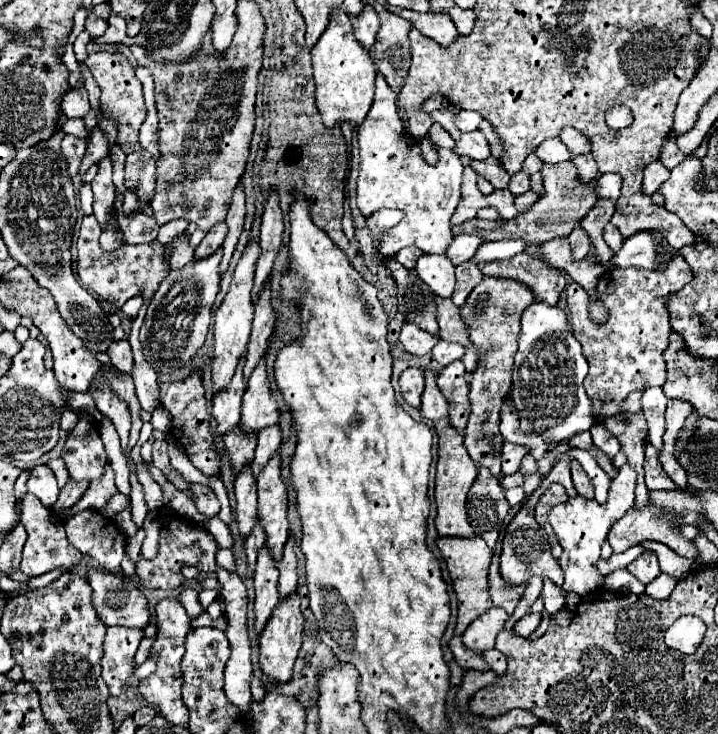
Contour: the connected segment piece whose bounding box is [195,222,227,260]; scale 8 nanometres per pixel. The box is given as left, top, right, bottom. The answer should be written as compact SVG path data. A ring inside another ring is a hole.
M219 222L217 226L213 226L213 230L207 232L207 236L203 238L203 242L197 246L195 250L195 258L207 258L209 254L215 254L217 248L221 246L221 242L225 240L225 234L227 234L227 226L225 222Z

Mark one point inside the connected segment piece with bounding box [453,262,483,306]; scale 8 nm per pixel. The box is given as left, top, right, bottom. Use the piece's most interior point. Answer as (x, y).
(468, 275)

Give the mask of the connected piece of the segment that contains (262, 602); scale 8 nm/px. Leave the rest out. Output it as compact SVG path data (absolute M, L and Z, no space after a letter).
M265 546L259 550L257 568L255 568L255 630L261 632L265 628L265 622L269 620L269 614L277 606L277 578L279 570L273 562L269 550Z

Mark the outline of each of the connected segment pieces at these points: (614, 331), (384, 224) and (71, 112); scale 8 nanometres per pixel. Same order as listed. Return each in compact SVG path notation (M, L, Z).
M673 256L665 268L665 272L651 272L651 270L641 270L641 268L625 268L625 270L607 270L601 276L601 282L597 286L601 302L609 308L609 320L601 326L593 324L587 316L587 302L589 296L587 292L577 284L571 282L567 288L567 310L571 316L571 330L575 338L583 344L583 356L589 362L589 374L585 378L585 390L593 406L593 416L595 418L617 418L621 414L623 406L621 402L633 392L649 386L663 386L665 384L665 360L663 352L669 346L669 334L671 334L671 324L669 324L669 312L665 310L665 302L669 296L679 292L685 284L693 280L693 270L691 266L683 260Z
M379 210L375 212L371 218L367 218L367 226L371 228L371 232L375 234L375 244L377 244L377 236L389 228L393 228L399 220L403 218L401 210Z
M83 86L69 90L69 94L65 94L61 102L61 110L67 118L83 118L91 110L87 90Z

